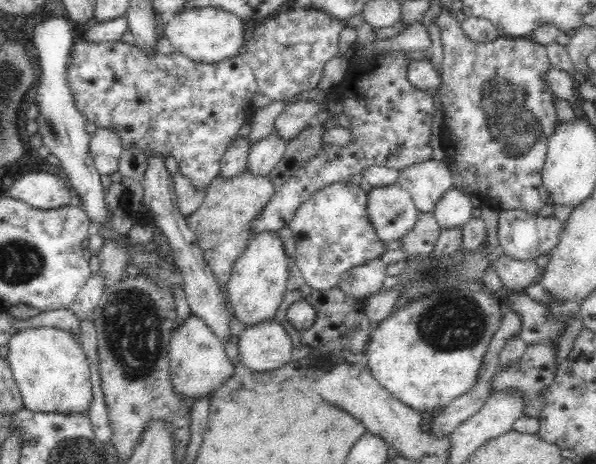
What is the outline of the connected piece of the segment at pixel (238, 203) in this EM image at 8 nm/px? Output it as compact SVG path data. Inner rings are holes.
M246 165L244 171L240 171L240 175L236 175L236 177L228 179L227 177L216 175L206 190L207 194L202 205L192 215L186 216L186 219L187 224L197 233L197 243L202 248L203 256L210 269L217 277L219 286L226 290L232 271L232 263L238 259L238 255L248 246L250 237L256 234L248 230L248 227L250 227L248 223L252 221L254 215L262 213L264 205L270 201L276 189L269 173L266 173L266 175L254 175L249 172Z

